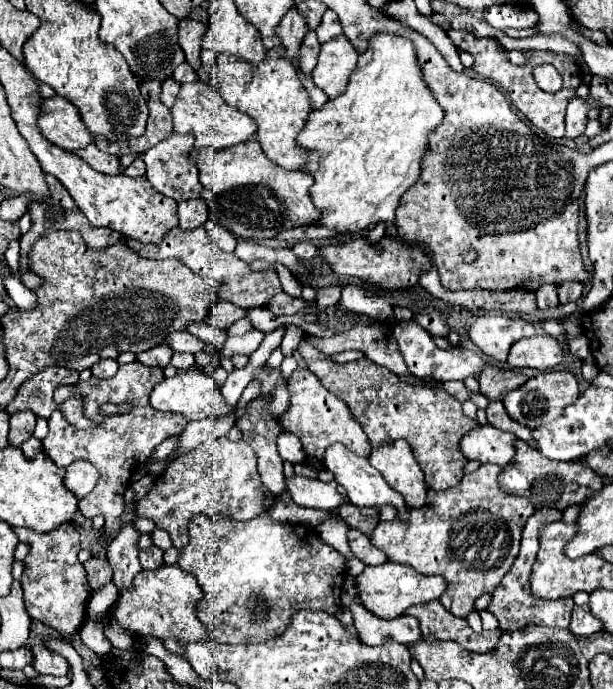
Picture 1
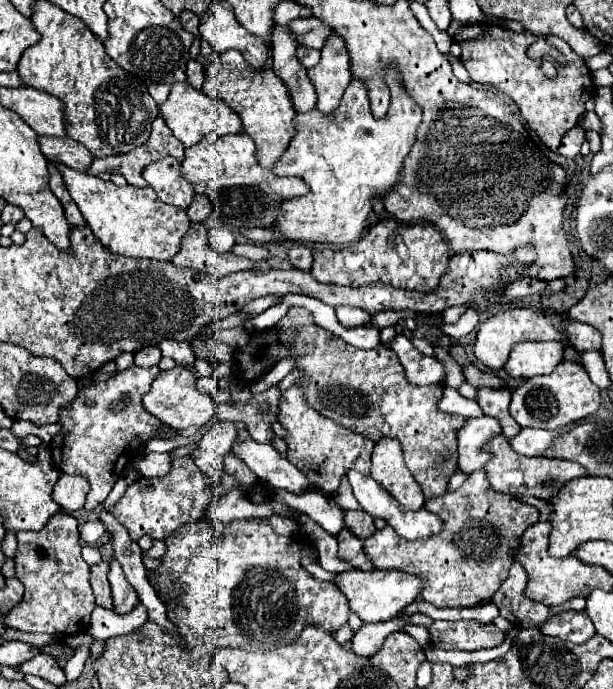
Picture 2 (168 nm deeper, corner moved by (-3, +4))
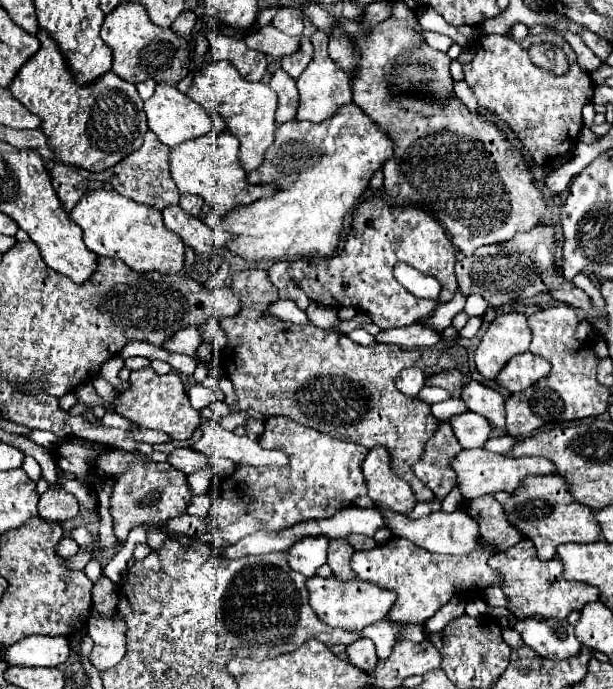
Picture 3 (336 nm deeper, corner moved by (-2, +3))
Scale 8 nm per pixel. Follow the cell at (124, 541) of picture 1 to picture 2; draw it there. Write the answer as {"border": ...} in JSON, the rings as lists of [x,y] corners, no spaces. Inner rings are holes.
{"border":[[[112,555],[112,561],[110,561],[110,573],[108,573],[108,581],[110,581],[110,585],[112,585],[112,597],[114,597],[114,611],[116,613],[128,613],[128,611],[132,611],[136,605],[138,605],[138,593],[134,591],[134,587],[130,587],[130,583],[128,583],[128,579],[122,575],[122,567],[120,567],[120,563],[118,563],[118,559],[114,559],[114,555]]]}

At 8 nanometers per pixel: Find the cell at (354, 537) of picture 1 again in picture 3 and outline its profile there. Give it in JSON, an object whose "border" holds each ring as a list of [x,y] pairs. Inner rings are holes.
{"border":[[[337,538],[337,540],[329,542],[327,564],[333,570],[333,578],[337,578],[337,580],[353,580],[355,578],[355,574],[349,566],[351,556],[353,556],[353,548],[349,546],[349,542],[345,538]]]}

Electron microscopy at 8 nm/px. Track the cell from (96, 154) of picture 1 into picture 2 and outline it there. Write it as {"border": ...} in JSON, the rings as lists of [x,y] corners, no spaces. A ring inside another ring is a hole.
{"border":[[[38,137],[38,141],[46,159],[60,161],[72,169],[86,173],[94,161],[90,151],[86,151],[82,143],[74,143],[70,137]]]}

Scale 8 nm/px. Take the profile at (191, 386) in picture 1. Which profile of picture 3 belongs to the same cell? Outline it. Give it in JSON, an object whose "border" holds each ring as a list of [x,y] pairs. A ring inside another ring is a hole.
{"border":[[[153,368],[135,370],[129,376],[129,388],[117,396],[115,412],[129,422],[133,422],[137,428],[145,430],[161,430],[169,434],[171,440],[189,440],[197,426],[203,422],[201,414],[191,408],[185,386],[181,378],[175,372],[169,372],[165,376],[157,376]]]}

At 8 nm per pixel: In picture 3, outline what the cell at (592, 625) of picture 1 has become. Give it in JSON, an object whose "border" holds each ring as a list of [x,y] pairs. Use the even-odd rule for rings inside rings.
{"border":[[[525,618],[515,624],[515,630],[541,658],[565,660],[581,650],[581,642],[575,638],[573,626],[567,620]]]}

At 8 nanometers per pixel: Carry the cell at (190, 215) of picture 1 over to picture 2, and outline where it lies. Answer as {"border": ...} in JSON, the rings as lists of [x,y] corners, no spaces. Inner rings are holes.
{"border":[[[196,195],[192,205],[188,207],[188,217],[192,221],[204,221],[210,211],[212,211],[212,207],[210,207],[210,201],[206,199],[206,195]]]}

